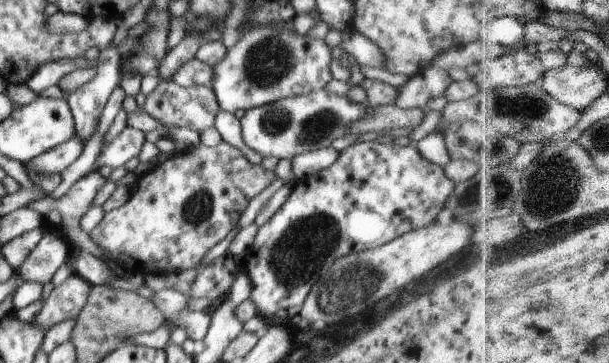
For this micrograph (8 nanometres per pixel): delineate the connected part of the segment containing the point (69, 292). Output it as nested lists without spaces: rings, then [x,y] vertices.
[[[72,274],[60,286],[53,288],[36,320],[30,322],[47,331],[68,318],[79,316],[86,306],[92,285],[82,276]]]

